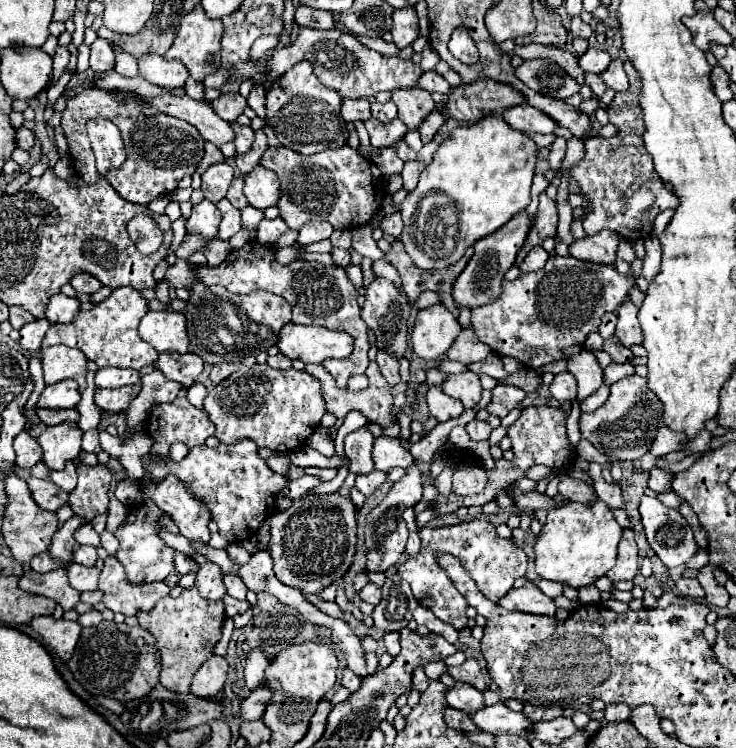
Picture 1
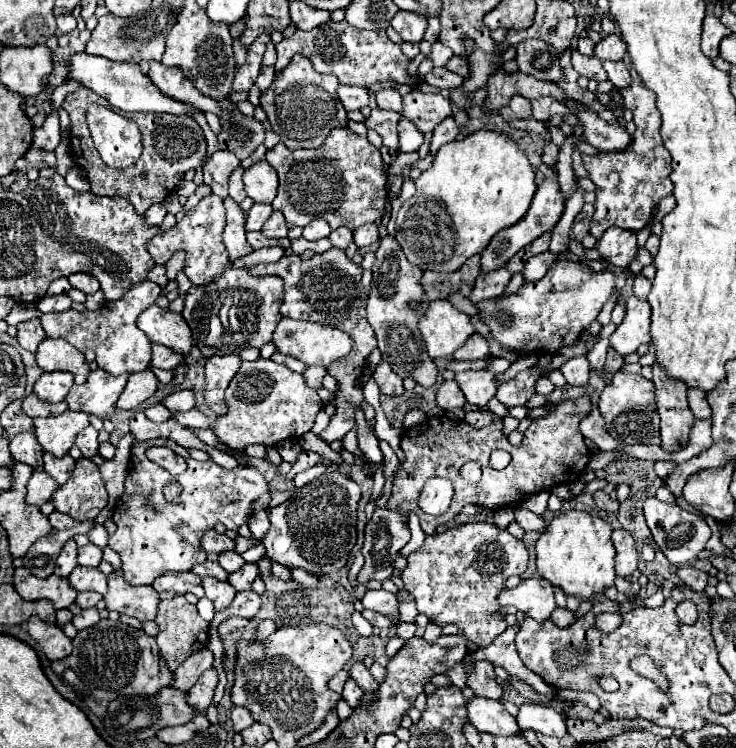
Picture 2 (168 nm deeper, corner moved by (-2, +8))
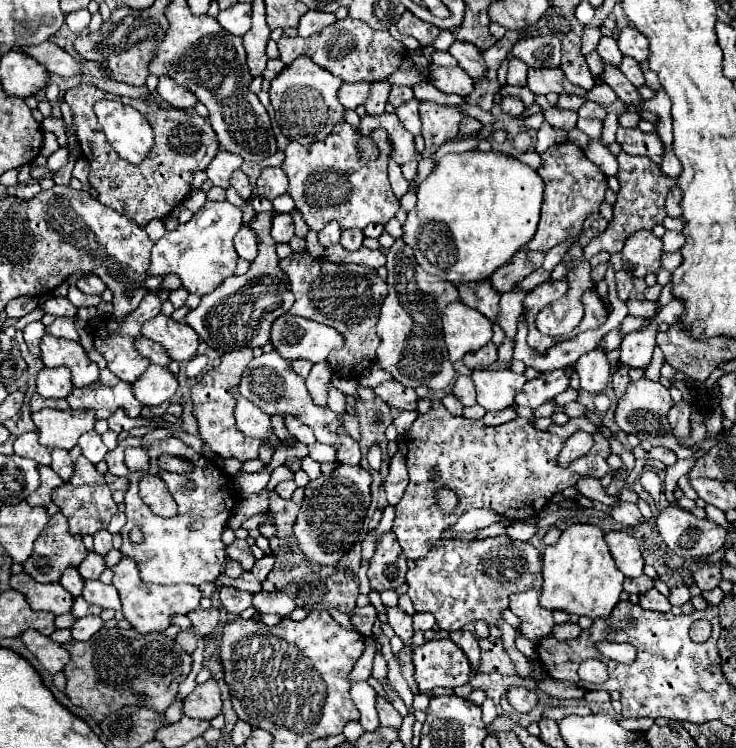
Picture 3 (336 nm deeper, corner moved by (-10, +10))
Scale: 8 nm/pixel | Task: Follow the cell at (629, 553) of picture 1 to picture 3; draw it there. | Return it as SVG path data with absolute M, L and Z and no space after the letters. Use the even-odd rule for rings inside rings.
M610 531L606 535L606 543L610 547L610 553L616 561L616 567L626 575L626 577L640 577L644 569L644 559L640 553L638 541L624 533L624 531Z

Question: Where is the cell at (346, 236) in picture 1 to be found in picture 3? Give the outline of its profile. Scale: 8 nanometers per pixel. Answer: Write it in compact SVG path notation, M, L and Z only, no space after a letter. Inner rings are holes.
M346 229L342 233L342 239L340 239L340 245L348 251L356 251L362 247L362 241L364 241L364 233L360 229Z

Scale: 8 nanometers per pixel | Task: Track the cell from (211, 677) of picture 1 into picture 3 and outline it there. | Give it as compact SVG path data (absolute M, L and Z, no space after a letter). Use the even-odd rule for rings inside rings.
M208 679L202 685L196 685L196 689L184 699L184 715L194 717L194 719L206 719L212 721L214 717L220 715L222 699L220 699L220 689L214 679Z

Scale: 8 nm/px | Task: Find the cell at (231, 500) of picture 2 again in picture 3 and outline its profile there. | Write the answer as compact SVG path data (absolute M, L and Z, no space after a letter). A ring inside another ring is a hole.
M128 437L118 443L114 451L108 451L106 463L110 467L112 475L124 475L130 479L130 489L126 493L124 505L126 505L126 525L122 529L122 555L132 557L138 563L138 569L142 571L142 581L156 583L156 585L174 585L174 583L188 583L188 585L202 585L202 583L214 583L218 575L222 573L222 563L226 561L226 555L220 553L220 535L226 529L226 519L232 513L232 507L236 505L236 489L228 475L218 471L218 467L212 465L212 459L206 459L198 455L194 449L186 447L178 439L166 439L156 441L148 447L144 439L140 437ZM128 445L140 445L150 455L150 469L148 473L130 473L124 467L124 449ZM160 455L170 455L178 459L186 459L192 463L192 471L186 473L174 473L166 471L158 465ZM144 475L160 477L166 483L168 493L178 505L176 517L158 517L152 513L152 509L140 499L138 495L138 481ZM138 525L144 539L140 545L130 543L128 533L130 529Z

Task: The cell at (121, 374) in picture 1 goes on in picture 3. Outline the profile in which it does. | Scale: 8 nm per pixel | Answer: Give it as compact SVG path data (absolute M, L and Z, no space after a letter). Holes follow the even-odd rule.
M102 369L94 385L72 389L66 401L72 409L96 411L96 419L108 419L116 409L124 409L128 417L138 417L142 409L132 395L132 385L120 381L110 369Z

